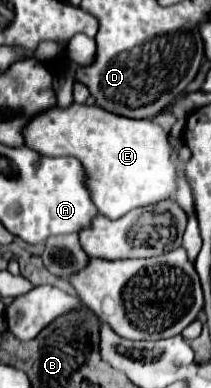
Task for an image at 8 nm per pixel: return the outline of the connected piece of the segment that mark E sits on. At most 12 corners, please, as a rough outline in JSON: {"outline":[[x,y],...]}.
{"outline":[[55,105],[25,147],[81,161],[101,215],[175,195],[165,131],[99,105]]}

